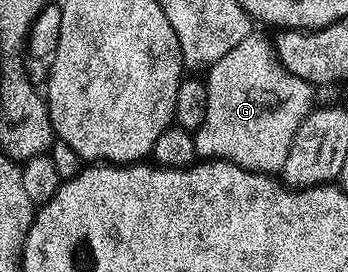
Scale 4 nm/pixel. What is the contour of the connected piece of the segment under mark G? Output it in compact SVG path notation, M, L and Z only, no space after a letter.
M250 35L232 51L227 51L219 63L207 70L207 115L201 126L193 133L198 158L230 161L249 173L280 174L287 163L287 151L291 151L291 139L295 131L314 108L314 86L291 75L281 66L274 46L267 45L258 35Z

